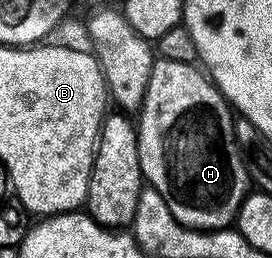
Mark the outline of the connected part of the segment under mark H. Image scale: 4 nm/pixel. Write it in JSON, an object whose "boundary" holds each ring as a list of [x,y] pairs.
{"boundary":[[[163,59],[153,64],[144,104],[138,110],[138,159],[145,182],[160,192],[174,219],[189,229],[229,228],[250,192],[248,162],[236,142],[237,126],[232,125],[232,117],[234,110],[225,101],[224,94],[196,65],[170,63]]]}

